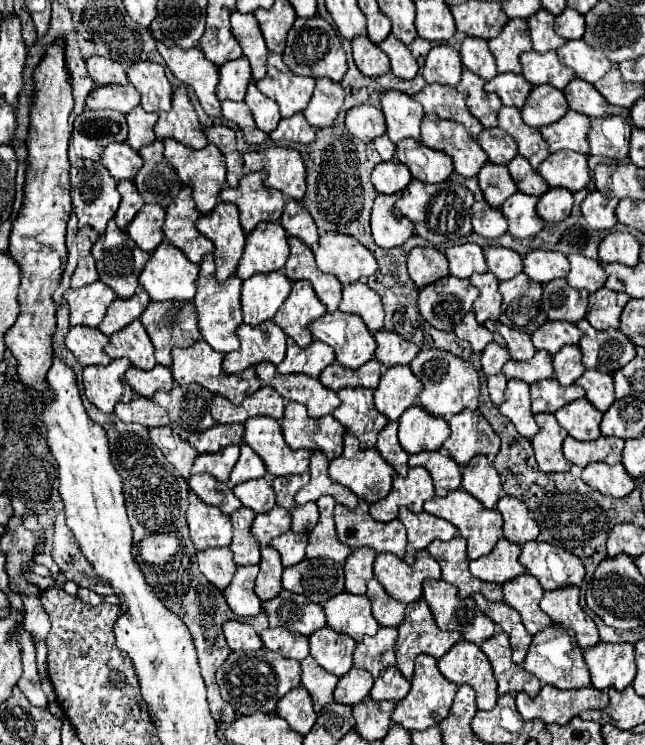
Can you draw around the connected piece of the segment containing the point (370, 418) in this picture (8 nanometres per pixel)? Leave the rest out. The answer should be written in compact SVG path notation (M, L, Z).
M365 387L355 389L341 389L337 391L341 405L333 411L333 415L341 421L341 425L351 431L359 443L361 449L375 447L379 431L389 423L387 417L383 417L375 405L373 405L373 391Z

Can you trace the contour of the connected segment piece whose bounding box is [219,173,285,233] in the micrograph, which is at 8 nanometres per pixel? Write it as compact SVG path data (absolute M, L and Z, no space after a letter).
M265 173L245 175L239 187L225 187L219 197L225 203L237 205L245 233L251 233L263 221L279 221L285 207L283 195L277 189L265 187Z

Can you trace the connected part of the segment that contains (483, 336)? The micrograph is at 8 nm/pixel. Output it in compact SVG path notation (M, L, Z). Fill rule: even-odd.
M467 313L465 317L463 317L463 321L459 323L459 325L455 325L455 335L459 337L459 339L465 339L469 345L471 345L471 351L473 353L481 353L489 343L497 343L497 345L505 345L505 341L499 337L499 335L495 335L495 333L491 333L487 327L483 327L483 325L479 325L477 321L475 321L475 315L473 313Z

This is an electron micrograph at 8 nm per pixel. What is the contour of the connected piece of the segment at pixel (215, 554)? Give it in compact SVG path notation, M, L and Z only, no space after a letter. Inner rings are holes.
M227 547L199 551L197 561L199 561L201 573L221 591L231 583L231 579L235 575L235 569L237 569L237 565L233 561L233 555Z

